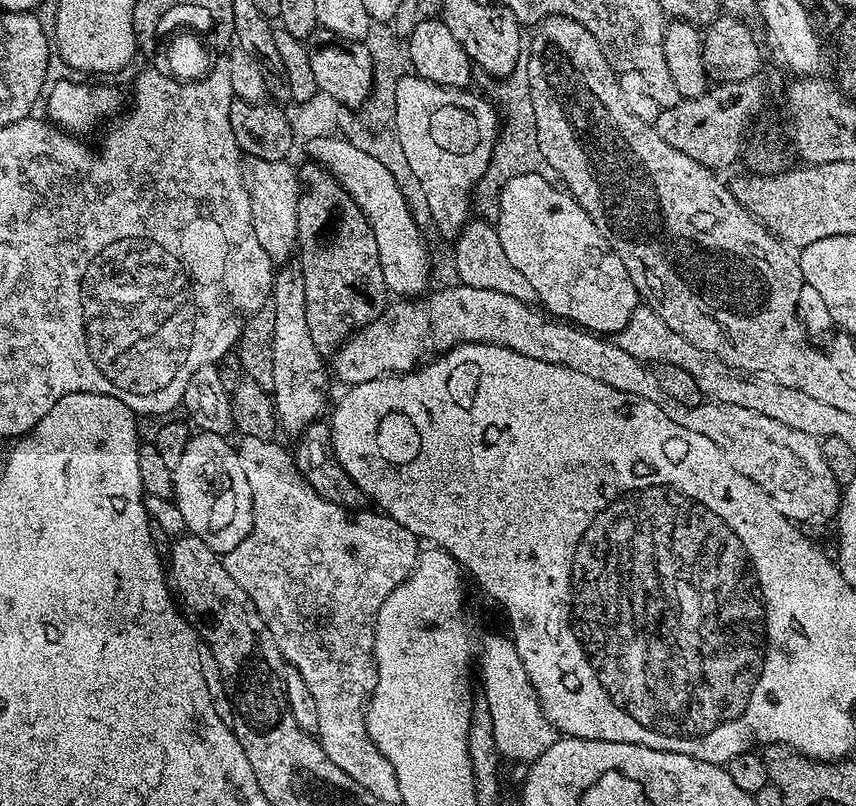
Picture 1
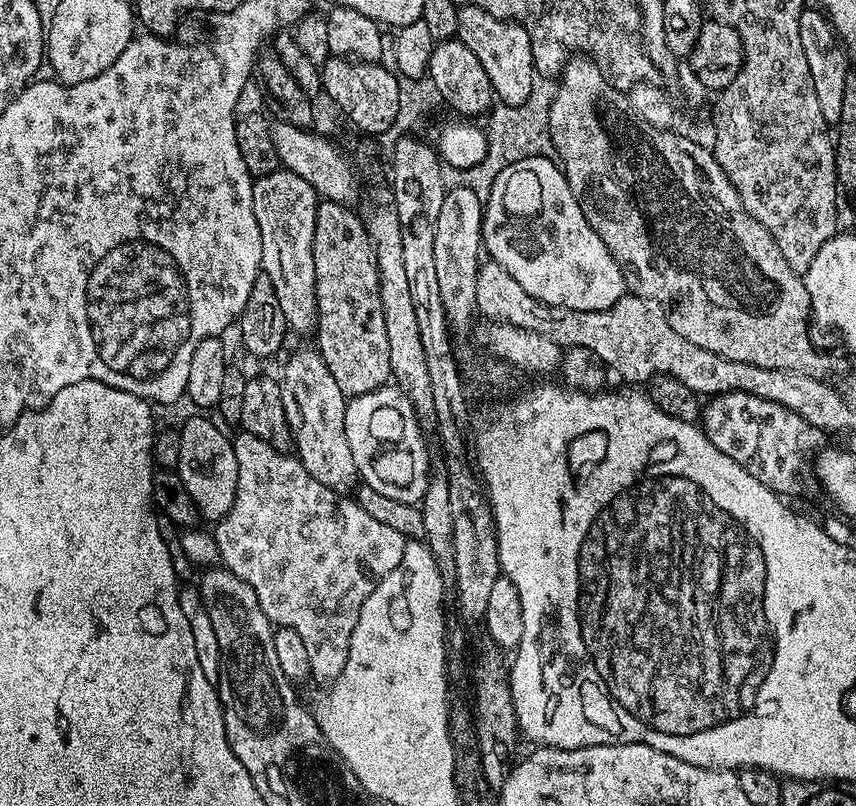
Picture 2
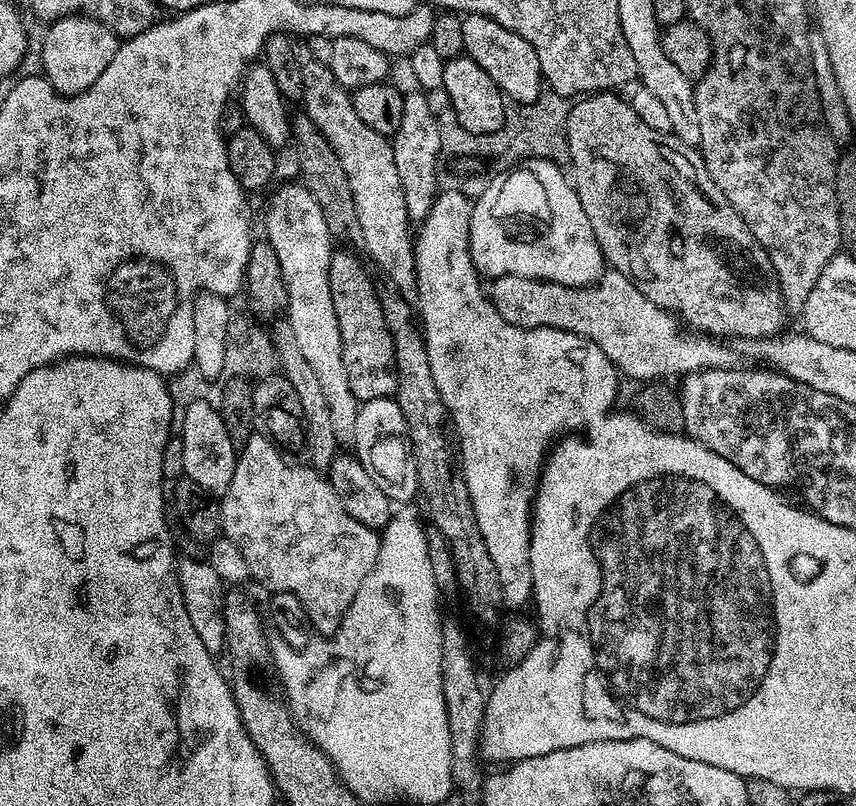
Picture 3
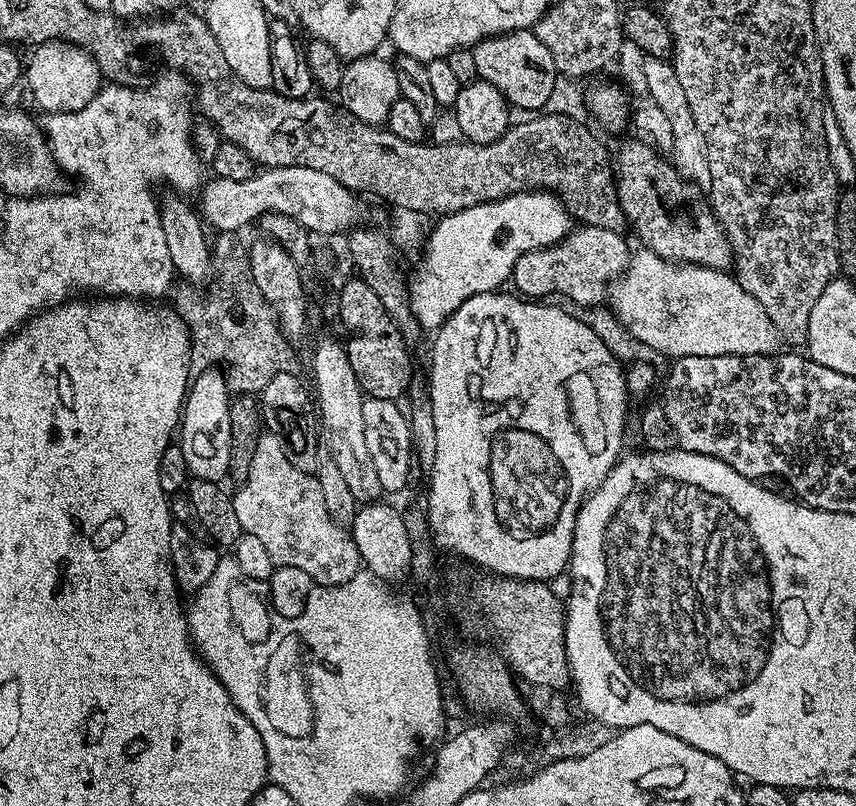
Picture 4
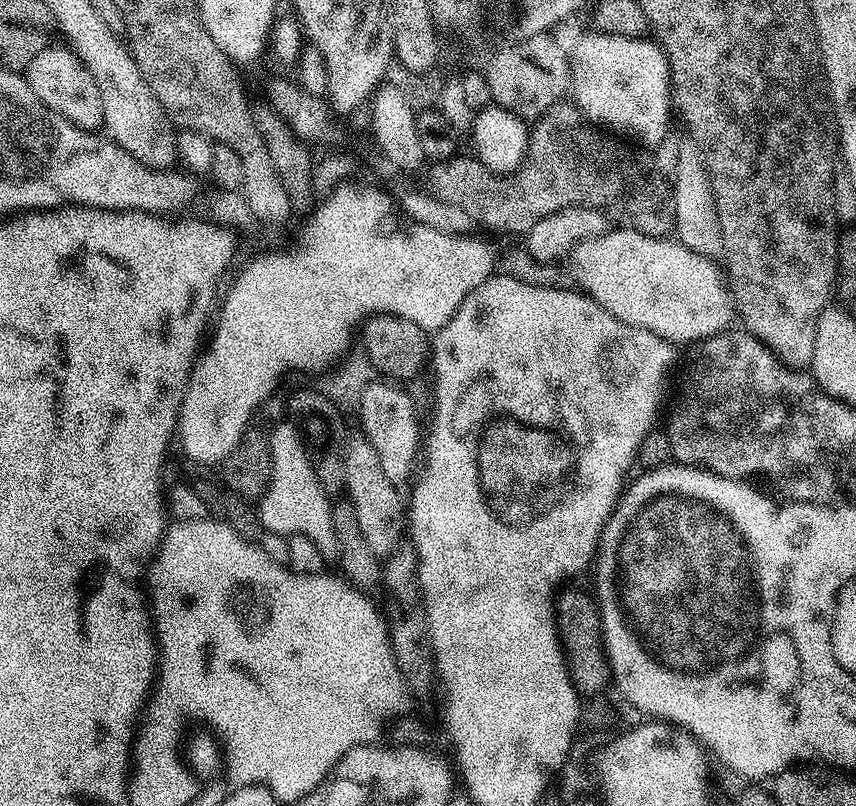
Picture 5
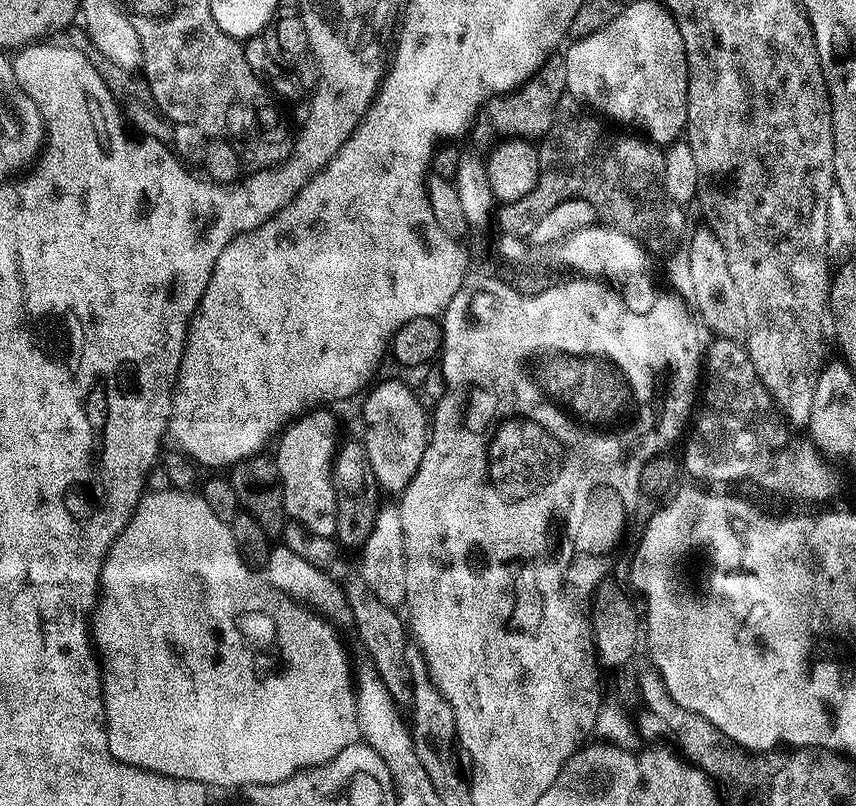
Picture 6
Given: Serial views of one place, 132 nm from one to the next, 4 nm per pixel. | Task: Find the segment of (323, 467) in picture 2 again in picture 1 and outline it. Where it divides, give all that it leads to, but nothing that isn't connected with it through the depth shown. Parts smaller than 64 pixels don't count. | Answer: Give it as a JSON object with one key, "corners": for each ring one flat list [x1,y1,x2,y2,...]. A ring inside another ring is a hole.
{"corners":[[292,262,279,269,272,278,270,305,274,310,274,386,271,390,272,402,276,406,276,418,281,429,295,434,304,433,314,422,324,416,324,407,328,404,328,376,326,364,322,361,322,353,314,346,314,338,310,338,310,325,306,323,306,286,302,278,302,270]]}

